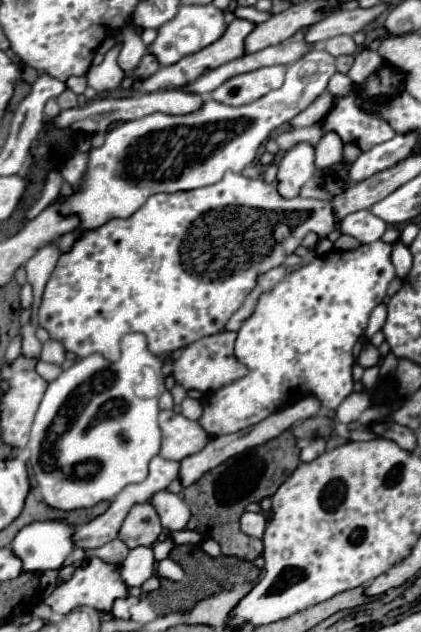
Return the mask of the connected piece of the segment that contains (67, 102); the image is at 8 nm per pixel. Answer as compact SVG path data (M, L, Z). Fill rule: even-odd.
M66 88L66 90L58 96L58 104L60 104L62 110L66 110L66 108L74 108L74 106L78 106L78 98L76 98L76 94L74 94L72 90Z

